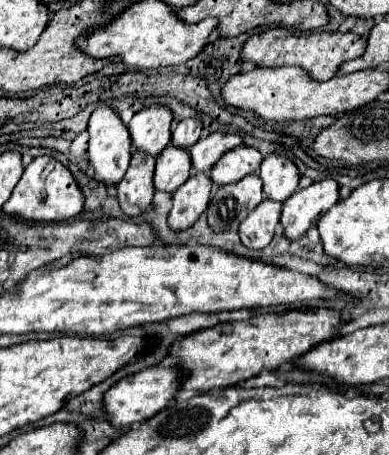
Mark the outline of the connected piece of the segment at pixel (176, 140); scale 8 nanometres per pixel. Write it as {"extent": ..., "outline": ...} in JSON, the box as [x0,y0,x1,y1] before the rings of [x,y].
{"extent":[171,117,203,147],"outline":[[[197,117],[183,119],[175,127],[173,137],[171,137],[171,143],[177,145],[177,147],[191,147],[201,137],[201,129],[203,129],[201,119],[199,121],[197,121]]]}

